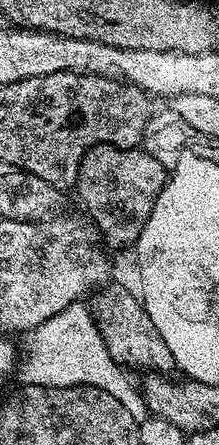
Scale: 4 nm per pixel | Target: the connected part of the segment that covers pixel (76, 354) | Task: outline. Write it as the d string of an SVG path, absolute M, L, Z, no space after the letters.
M77 302L75 304L71 304L70 306L66 306L66 310L62 310L60 313L54 314L54 318L46 318L46 322L42 322L42 326L38 326L34 330L30 330L23 337L23 340L24 348L22 344L22 351L18 356L18 377L20 376L19 383L21 385L33 384L34 386L50 386L51 388L65 388L66 386L94 386L98 390L106 390L106 394L111 394L113 398L118 398L118 402L122 402L122 406L130 414L130 418L134 418L139 422L147 419L150 416L148 407L146 407L144 404L143 395L141 395L141 393L138 391L137 385L135 388L135 386L132 385L126 377L124 377L124 375L126 375L125 369L121 367L121 365L114 363L110 358L110 354L106 350L106 342L98 330L98 326L94 322L94 318L92 317L92 309L87 303Z

